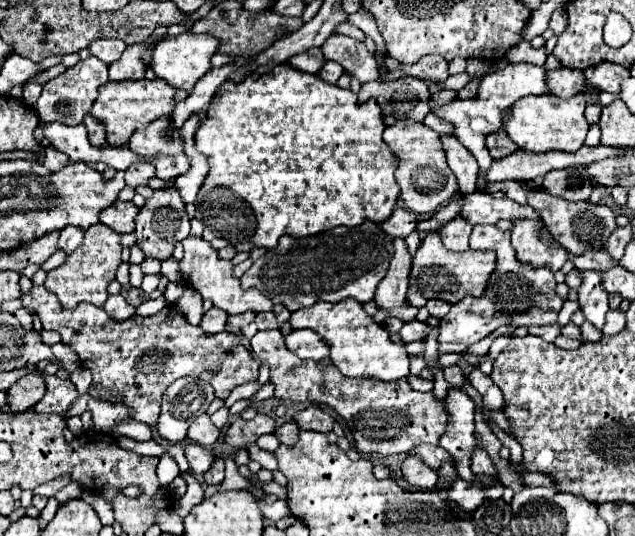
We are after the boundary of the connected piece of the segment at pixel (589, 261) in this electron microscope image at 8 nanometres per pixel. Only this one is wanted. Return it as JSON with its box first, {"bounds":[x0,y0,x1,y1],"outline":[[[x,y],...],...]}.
{"bounds":[573,249,617,271],"outline":[[[599,249],[599,251],[587,251],[579,257],[573,257],[573,265],[577,269],[597,269],[597,271],[603,271],[603,269],[611,269],[613,265],[617,265],[609,253],[605,249]]]}

